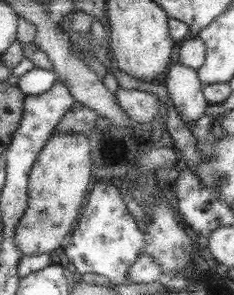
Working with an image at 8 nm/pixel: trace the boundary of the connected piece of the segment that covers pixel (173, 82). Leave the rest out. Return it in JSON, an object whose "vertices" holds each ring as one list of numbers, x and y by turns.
{"vertices":[[179,60,165,75,165,85,173,108,181,120,187,127,196,125,201,116,205,116,209,104,199,72]]}

